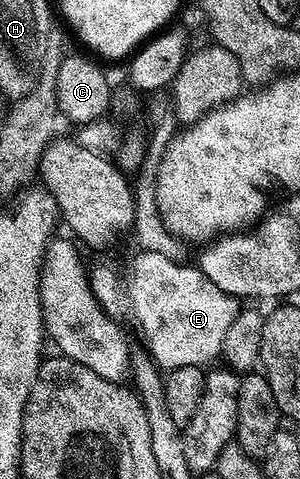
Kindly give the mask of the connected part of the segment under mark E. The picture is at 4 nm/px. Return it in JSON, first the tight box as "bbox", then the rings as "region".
{"bbox":[90,251,240,371],"region":[[[142,251],[138,255],[126,273],[126,281],[110,265],[102,265],[90,273],[90,286],[103,311],[119,322],[130,320],[142,332],[146,340],[144,349],[159,370],[169,371],[193,365],[209,366],[209,361],[221,354],[228,329],[240,312],[239,298],[220,291],[220,287],[216,287],[216,283],[212,283],[212,279],[205,277],[193,264],[177,265],[172,258],[165,257],[165,252]]]}

